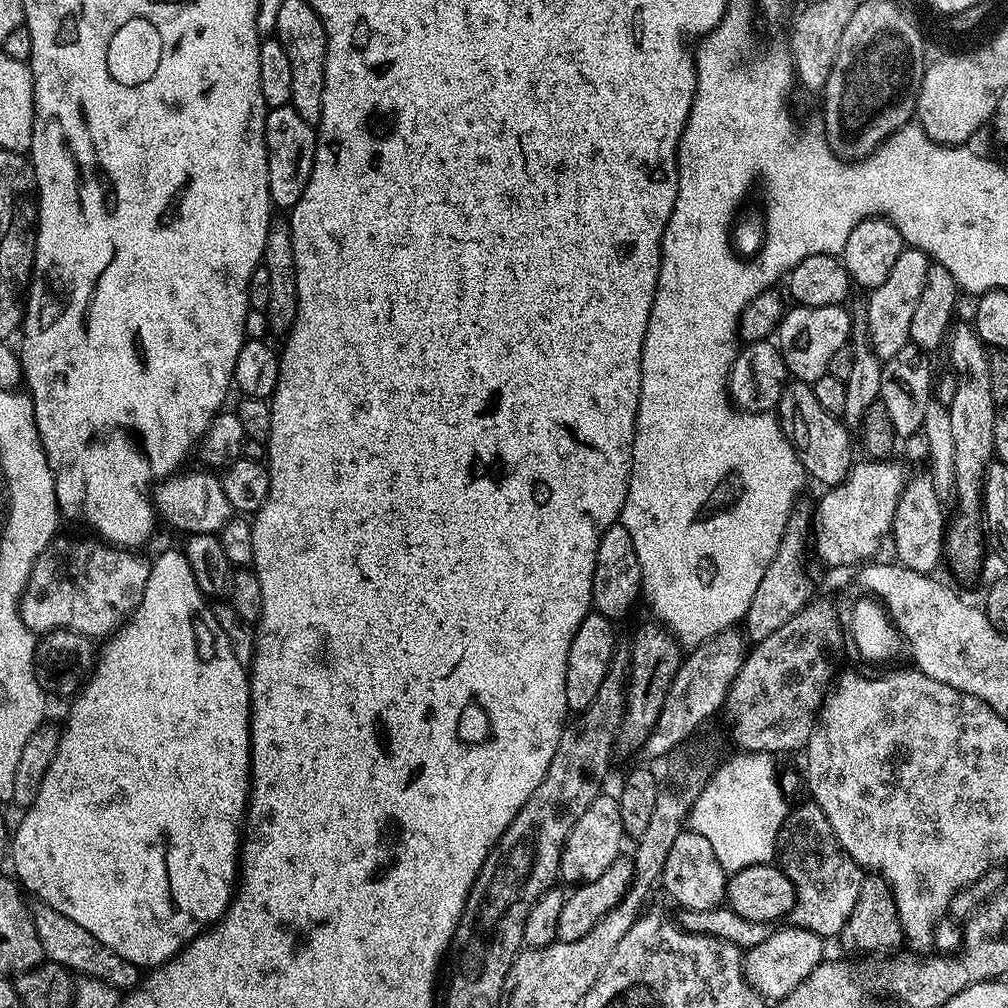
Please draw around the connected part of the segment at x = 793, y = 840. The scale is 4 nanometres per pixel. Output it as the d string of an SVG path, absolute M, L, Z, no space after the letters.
M815 802L793 807L776 839L778 866L790 878L796 891L796 907L790 917L793 925L821 938L839 937L854 906L866 876L838 842L826 814Z

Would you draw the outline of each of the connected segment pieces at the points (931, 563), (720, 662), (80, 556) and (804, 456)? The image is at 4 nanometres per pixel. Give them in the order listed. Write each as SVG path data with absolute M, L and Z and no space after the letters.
M909 479L908 486L896 507L896 517L892 523L890 544L896 547L895 559L904 567L920 573L932 574L946 556L946 520L940 509L942 500L935 493L931 479Z
M732 628L701 643L697 648L699 649L694 651L689 657L687 655L681 661L678 674L675 675L670 690L667 691L662 714L659 715L655 729L645 744L645 754L647 753L654 758L668 754L676 747L676 749L679 749L692 735L696 734L694 732L700 724L712 717L717 711L719 713L723 709L732 683L743 666L748 653L748 646L743 635L741 633L739 635Z
M56 538L49 543L41 556L35 557L36 565L32 567L32 573L28 579L28 587L25 591L24 597L20 601L20 617L24 625L30 629L31 632L37 634L47 634L49 632L57 632L59 628L66 628L69 632L77 632L89 638L97 638L96 636L104 636L108 638L113 635L132 616L136 608L143 602L145 595L148 591L148 583L150 582L150 570L152 569L151 563L146 559L143 560L140 556L135 556L135 551L125 550L120 546L113 546L103 539L92 538L96 540L60 540Z
M792 382L785 387L778 405L778 419L785 436L800 456L805 473L823 486L843 483L852 470L852 440L843 419L832 416L819 405L813 385L808 382Z

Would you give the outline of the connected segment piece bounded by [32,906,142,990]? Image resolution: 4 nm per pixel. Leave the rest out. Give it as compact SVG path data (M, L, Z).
M47 906L37 907L32 913L32 921L38 930L38 938L42 942L44 955L51 963L61 964L63 968L67 968L73 974L81 972L79 974L81 977L106 982L117 990L132 990L141 983L141 969L137 968L135 964L126 962L109 948L104 948L102 942L98 942L98 938L94 938L94 934L90 934L90 930L82 930L82 926L78 926L78 922L58 914Z

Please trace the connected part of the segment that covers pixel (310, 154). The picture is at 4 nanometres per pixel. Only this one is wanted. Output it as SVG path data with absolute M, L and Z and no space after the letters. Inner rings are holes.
M285 106L269 111L264 137L268 143L268 177L272 203L277 209L290 210L302 198L312 177L316 161L317 129L305 122L295 108Z

